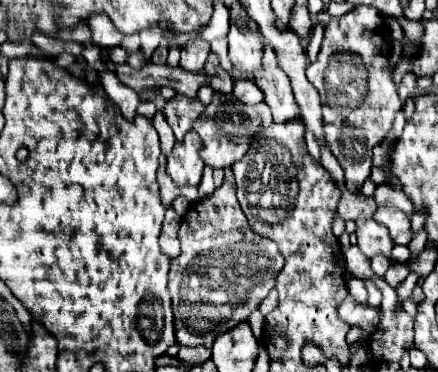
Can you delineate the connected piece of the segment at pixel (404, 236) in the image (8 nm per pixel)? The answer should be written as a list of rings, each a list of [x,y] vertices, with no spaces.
[[[377,207],[373,219],[389,229],[389,235],[395,243],[407,245],[411,241],[411,221],[403,211],[395,207]]]

